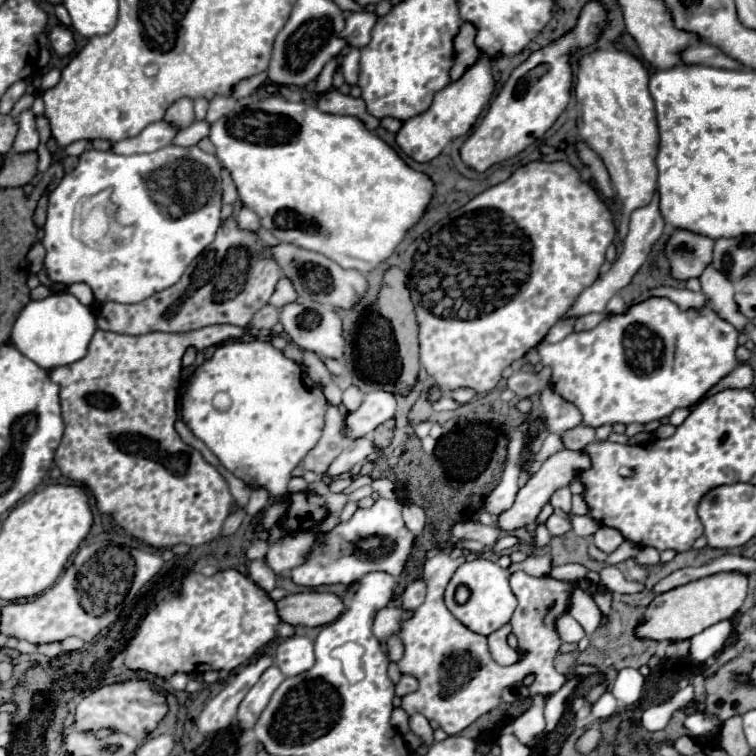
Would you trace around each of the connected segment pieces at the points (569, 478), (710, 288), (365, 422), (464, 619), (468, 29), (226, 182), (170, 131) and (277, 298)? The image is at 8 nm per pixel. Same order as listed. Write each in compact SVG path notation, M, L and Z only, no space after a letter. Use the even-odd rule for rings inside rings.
M571 449L557 451L557 453L551 455L551 457L543 463L543 467L519 489L519 493L517 493L517 497L515 497L515 503L513 503L507 511L503 511L503 513L499 513L499 515L495 517L495 525L497 525L501 531L507 531L507 533L531 525L531 523L537 519L537 515L541 513L541 509L549 503L549 497L551 497L557 489L567 487L569 483L573 483L573 481L579 477L579 473L581 473L583 469L587 469L587 465L591 465L591 457L587 457L587 453L583 453L583 449L579 449L579 451L571 451Z
M707 267L703 271L703 275L699 277L701 285L703 285L703 293L709 297L709 303L713 305L715 313L719 313L719 317L723 317L725 321L729 321L731 325L735 325L737 331L743 331L751 319L743 317L743 313L739 313L739 305L735 305L735 285L731 281L727 281L727 277L723 277L723 273L719 273L713 267Z
M373 391L367 393L361 407L353 413L345 415L345 429L343 437L357 439L371 435L383 421L391 419L397 411L397 397L387 391Z
M475 559L475 561L467 561L463 563L455 575L451 577L447 591L445 591L445 603L449 607L449 611L471 631L479 633L479 635L491 635L493 631L501 629L505 623L509 623L515 607L517 607L517 597L513 595L511 587L509 587L509 579L507 579L507 571L501 569L497 563L489 561L489 559ZM459 585L469 587L471 597L465 605L459 605L455 601L455 591Z
M463 23L455 35L455 65L451 67L451 81L457 81L465 69L477 61L477 57L479 49L475 45L475 27L471 23Z
M223 169L223 203L235 203L239 199L239 193L235 189L235 183L231 181L231 175L227 169Z
M157 121L153 125L147 125L137 137L131 139L123 139L111 145L113 153L119 155L135 155L135 153L151 153L157 151L165 145L171 143L171 139L175 137L177 129L173 129L169 123L165 121Z
M281 277L277 281L277 287L275 287L275 293L271 295L269 303L275 305L275 307L283 307L287 303L293 303L297 299L297 293L295 293L295 287L291 285L291 279L287 277Z

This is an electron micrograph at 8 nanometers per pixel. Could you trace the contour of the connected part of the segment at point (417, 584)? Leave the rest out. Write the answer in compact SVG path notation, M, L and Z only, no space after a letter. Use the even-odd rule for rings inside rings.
M419 579L419 581L413 581L411 585L407 585L405 593L401 595L401 609L403 611L415 611L423 599L425 599L425 581Z

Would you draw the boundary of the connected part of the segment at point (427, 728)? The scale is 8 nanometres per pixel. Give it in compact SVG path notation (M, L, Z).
M411 715L409 717L409 727L411 727L411 731L419 737L419 739L425 739L425 743L427 745L431 745L433 743L433 727L429 725L429 721L427 721L427 717L423 717L423 715Z

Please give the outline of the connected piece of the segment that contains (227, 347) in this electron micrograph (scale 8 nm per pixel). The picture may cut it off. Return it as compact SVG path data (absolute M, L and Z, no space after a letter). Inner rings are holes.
M261 339L227 341L219 345L211 359L205 359L199 367L195 367L191 381L183 383L179 395L181 419L193 435L215 453L227 471L245 481L249 487L267 489L273 497L287 493L291 471L319 441L327 409L329 403L321 387L307 375L303 365L285 357L283 351ZM219 395L225 395L225 401L219 401Z

